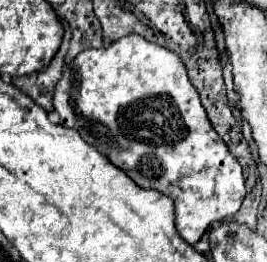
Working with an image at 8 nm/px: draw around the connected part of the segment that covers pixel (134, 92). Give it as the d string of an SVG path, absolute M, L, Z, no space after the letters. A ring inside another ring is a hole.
M127 35L101 49L85 49L65 65L63 77L55 87L53 107L61 117L61 125L75 129L139 187L169 195L175 201L177 231L189 243L197 243L211 223L225 221L241 209L245 199L241 165L211 127L199 93L191 85L177 53L141 35Z

